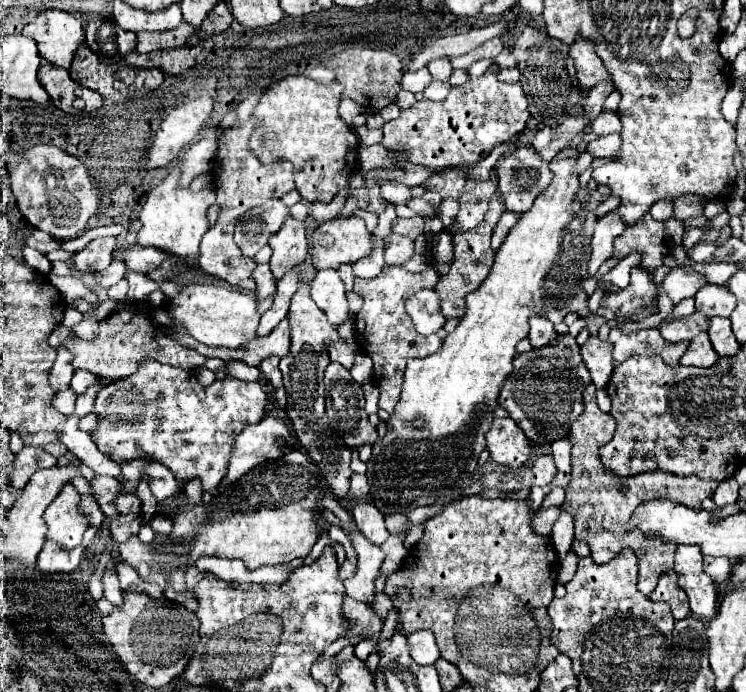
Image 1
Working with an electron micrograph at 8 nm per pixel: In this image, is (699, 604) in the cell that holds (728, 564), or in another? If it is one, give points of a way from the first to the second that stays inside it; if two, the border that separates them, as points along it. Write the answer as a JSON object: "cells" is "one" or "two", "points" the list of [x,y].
{"cells":"two","points":[[703,556],[704,571],[715,581],[715,584],[717,584]]}

